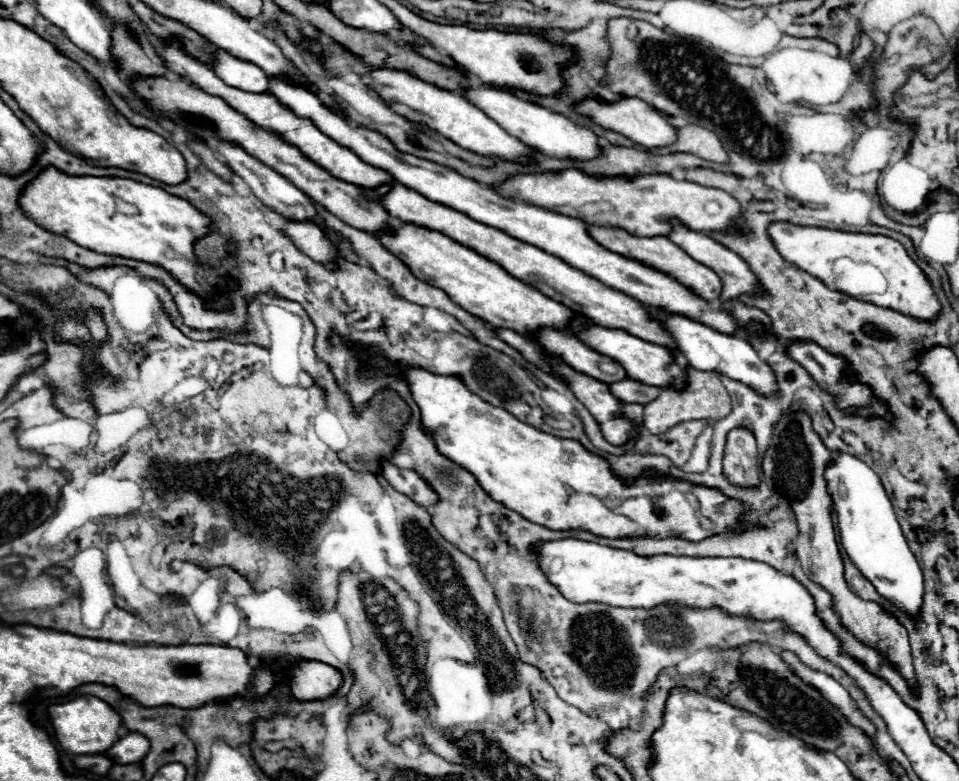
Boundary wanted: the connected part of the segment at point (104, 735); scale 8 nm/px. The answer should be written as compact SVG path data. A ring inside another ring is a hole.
M75 696L67 702L49 706L49 720L55 730L59 746L69 754L99 754L113 746L117 740L117 730L121 726L119 714L95 696Z

